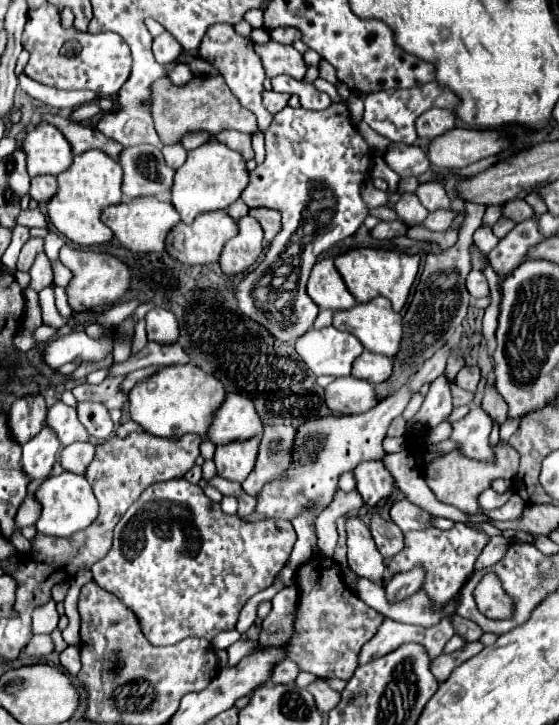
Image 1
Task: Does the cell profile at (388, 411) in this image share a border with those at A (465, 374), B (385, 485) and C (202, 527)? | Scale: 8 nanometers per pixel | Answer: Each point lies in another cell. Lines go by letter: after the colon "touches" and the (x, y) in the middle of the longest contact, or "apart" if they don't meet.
A: apart
B: touches (366, 460)
C: touches (273, 518)

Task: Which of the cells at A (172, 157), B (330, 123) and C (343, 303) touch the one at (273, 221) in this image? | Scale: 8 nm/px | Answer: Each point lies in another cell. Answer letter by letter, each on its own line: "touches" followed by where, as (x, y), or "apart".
A: apart
B: touches (276, 211)
C: apart

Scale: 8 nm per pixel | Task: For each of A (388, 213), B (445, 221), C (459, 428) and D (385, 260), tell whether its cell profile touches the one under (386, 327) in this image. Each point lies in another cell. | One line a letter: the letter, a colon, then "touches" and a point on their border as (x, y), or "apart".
A: apart
B: apart
C: apart
D: touches (385, 298)

